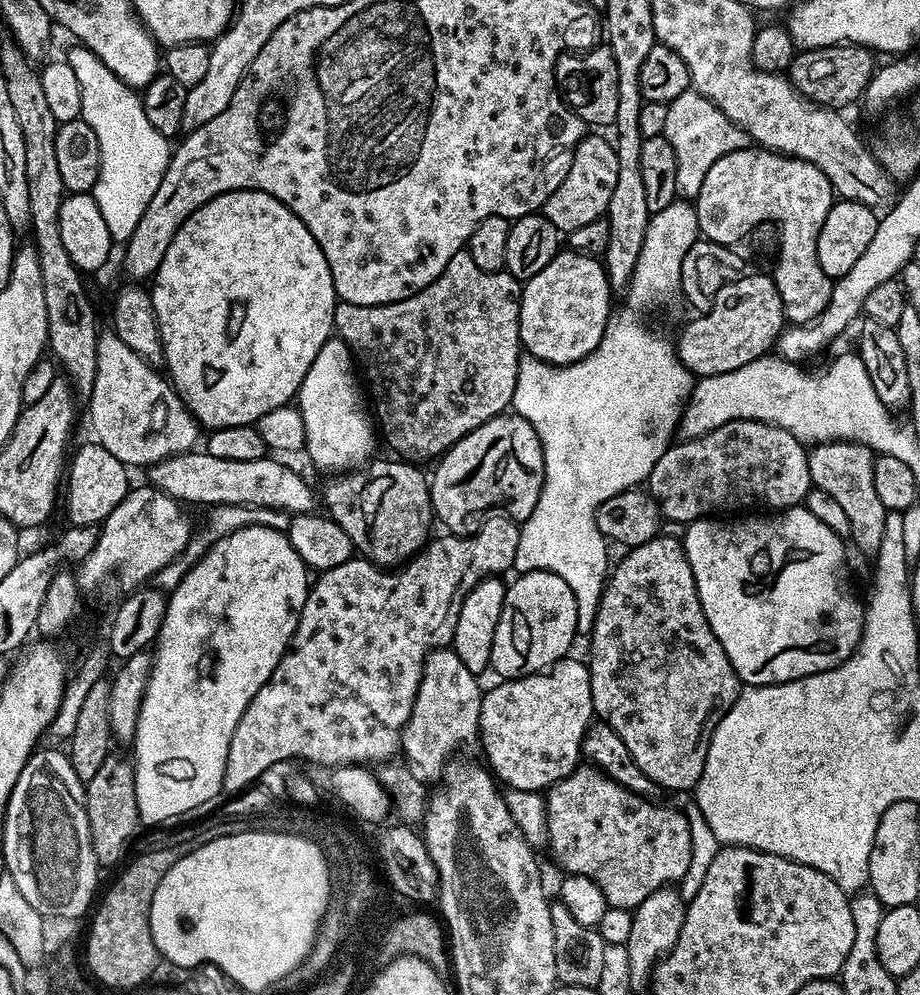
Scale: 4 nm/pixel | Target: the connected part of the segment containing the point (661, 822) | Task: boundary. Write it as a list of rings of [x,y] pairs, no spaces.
[[[578,766],[569,776],[547,789],[548,843],[552,856],[565,873],[590,878],[602,890],[609,908],[635,910],[654,890],[675,885],[692,868],[692,824],[676,808],[652,804],[647,796],[626,790],[591,766]]]

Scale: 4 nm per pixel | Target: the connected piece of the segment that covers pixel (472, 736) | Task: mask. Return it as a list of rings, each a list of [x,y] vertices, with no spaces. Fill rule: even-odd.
[[[451,647],[438,648],[424,660],[422,680],[400,735],[400,747],[403,755],[408,755],[407,763],[419,769],[425,777],[439,777],[445,764],[459,753],[456,751],[463,744],[477,743],[482,687],[476,680],[479,680],[477,673],[466,670],[466,666],[462,666],[462,658],[458,658]]]

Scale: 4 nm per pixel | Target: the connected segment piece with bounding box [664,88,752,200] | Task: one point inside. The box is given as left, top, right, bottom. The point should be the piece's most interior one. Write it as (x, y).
(699, 133)

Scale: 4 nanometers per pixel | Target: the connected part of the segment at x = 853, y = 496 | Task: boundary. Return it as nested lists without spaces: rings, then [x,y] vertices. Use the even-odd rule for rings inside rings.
[[[834,440],[815,445],[809,451],[808,465],[813,485],[831,494],[842,505],[846,518],[850,518],[851,543],[856,543],[857,550],[865,552],[868,558],[875,557],[878,546],[882,546],[882,530],[886,530],[888,509],[882,506],[878,490],[874,490],[876,456],[872,449],[851,440]]]

